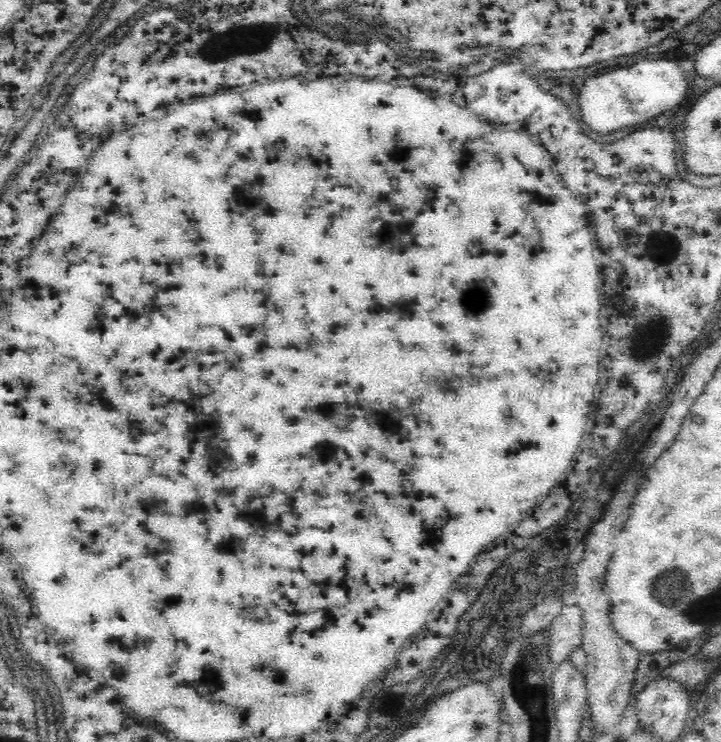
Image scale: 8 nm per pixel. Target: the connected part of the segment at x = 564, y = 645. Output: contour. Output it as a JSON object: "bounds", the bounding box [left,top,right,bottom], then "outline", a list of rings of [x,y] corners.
{"bounds":[550,602,584,665],"outline":[[[571,602],[551,623],[550,654],[557,665],[582,644],[584,617],[578,602]]]}

